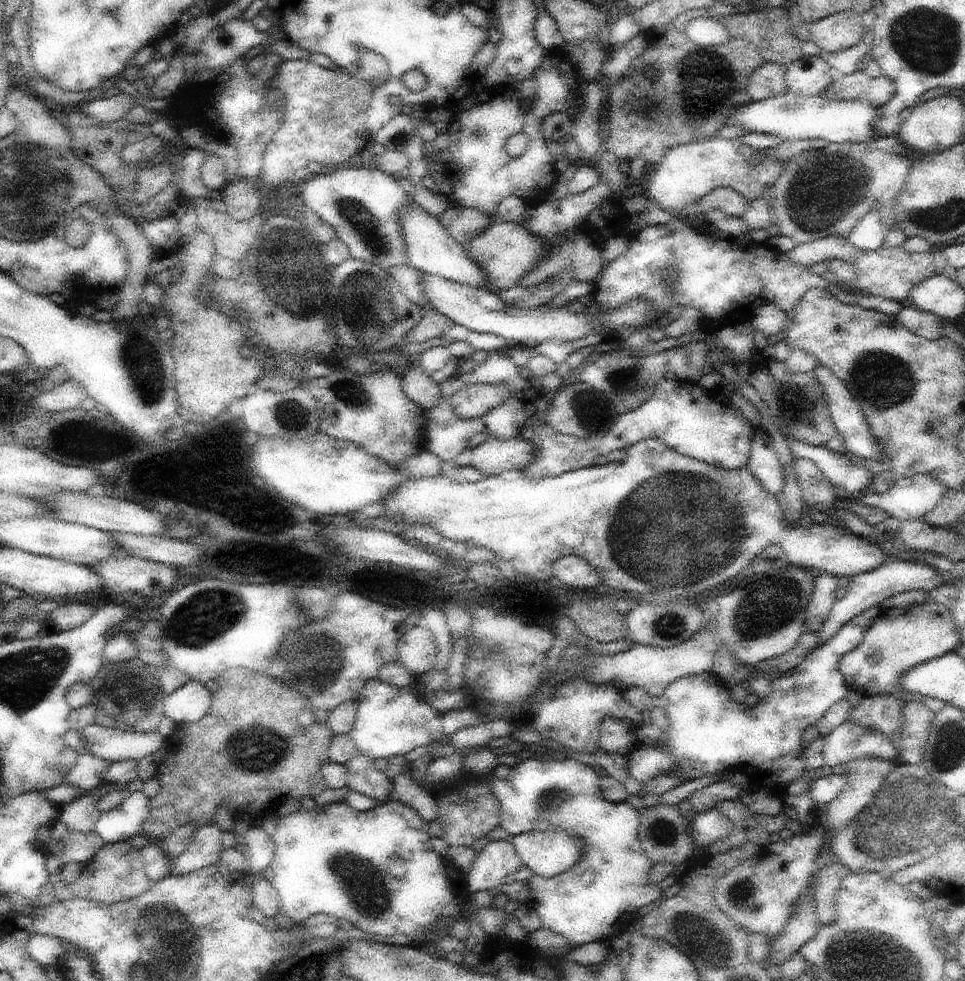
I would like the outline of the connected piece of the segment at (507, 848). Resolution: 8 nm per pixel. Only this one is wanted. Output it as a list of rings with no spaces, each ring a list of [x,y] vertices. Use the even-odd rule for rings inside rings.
[[[492,840],[477,854],[472,871],[467,876],[470,891],[473,893],[499,888],[522,866],[514,844],[508,840]]]

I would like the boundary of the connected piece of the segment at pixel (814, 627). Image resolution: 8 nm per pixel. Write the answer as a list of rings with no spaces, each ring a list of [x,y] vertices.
[[[826,572],[817,573],[816,578],[814,592],[806,608],[806,626],[809,632],[820,631],[839,601],[836,597],[839,578]]]

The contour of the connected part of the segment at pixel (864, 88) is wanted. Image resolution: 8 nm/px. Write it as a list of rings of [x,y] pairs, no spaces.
[[[861,68],[850,75],[836,74],[823,95],[834,101],[870,100],[876,106],[885,106],[896,96],[896,84],[884,75],[870,78]]]

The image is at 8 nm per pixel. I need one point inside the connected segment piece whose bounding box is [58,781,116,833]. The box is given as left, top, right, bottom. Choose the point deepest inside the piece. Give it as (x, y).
(81, 815)

